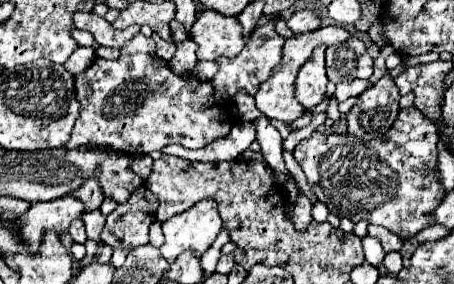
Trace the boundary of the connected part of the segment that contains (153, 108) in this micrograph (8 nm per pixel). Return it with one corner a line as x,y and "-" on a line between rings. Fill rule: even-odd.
276,20
258,26
238,56
220,56
216,60
216,76
204,82
198,78
190,80
190,74
180,76
172,72
164,60
160,60
160,66
154,66
154,40
144,34
138,34
134,40
122,46
118,60
96,58
84,74
76,76
80,116
66,148
110,146
126,152
128,156
136,156
162,150
168,144
202,148
216,138
228,136
232,124
224,112
228,112
228,102
232,96
240,90
254,96
260,84
272,76
272,70
282,60
286,38
276,32
274,24

